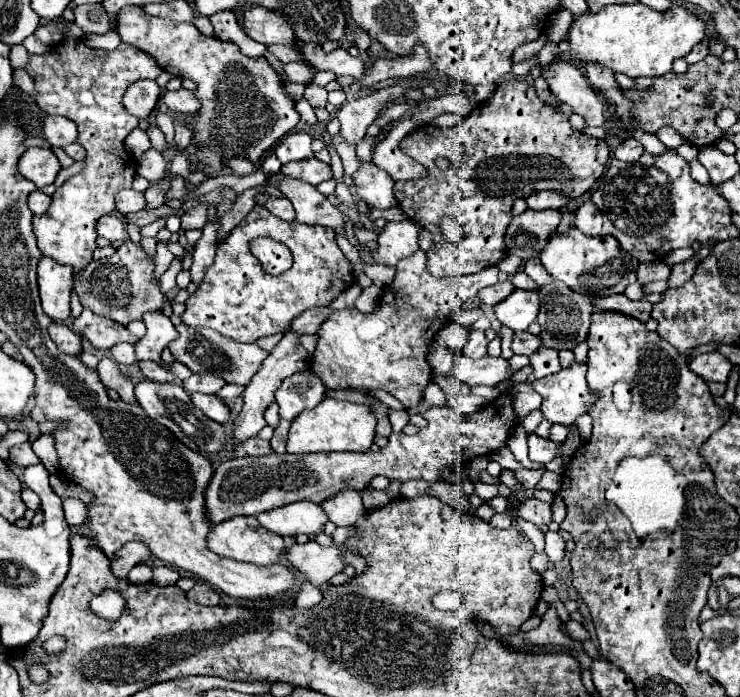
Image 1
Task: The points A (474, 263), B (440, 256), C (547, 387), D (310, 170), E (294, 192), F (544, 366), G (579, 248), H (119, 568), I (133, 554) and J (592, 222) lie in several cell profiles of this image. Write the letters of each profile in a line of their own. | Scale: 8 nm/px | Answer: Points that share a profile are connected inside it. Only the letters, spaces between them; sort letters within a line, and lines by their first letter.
A B
C
D
E
F
G
H I
J

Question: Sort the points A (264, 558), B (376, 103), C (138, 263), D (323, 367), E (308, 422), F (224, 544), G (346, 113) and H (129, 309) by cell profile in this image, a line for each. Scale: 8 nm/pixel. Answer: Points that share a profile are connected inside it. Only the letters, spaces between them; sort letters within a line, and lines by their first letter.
A F
B G
C H
D
E

